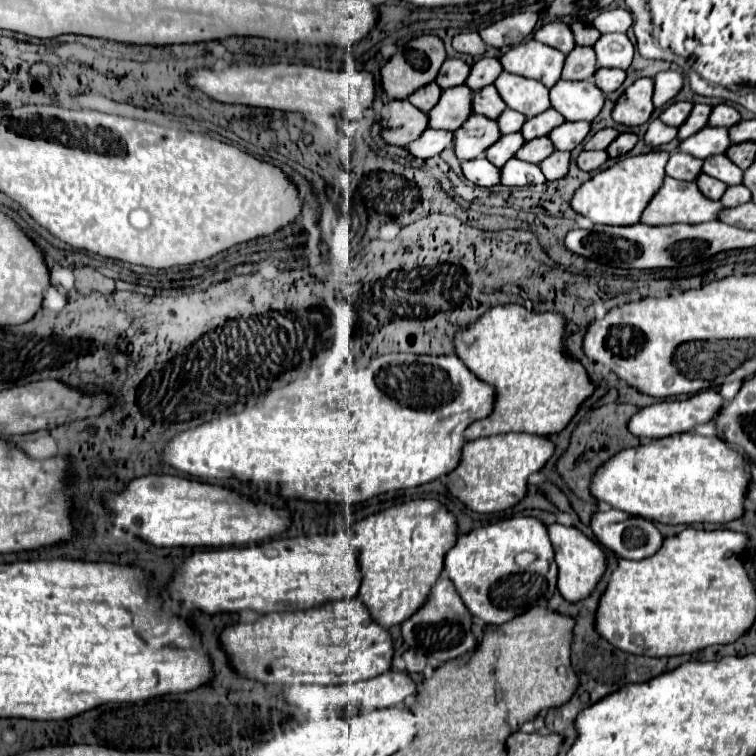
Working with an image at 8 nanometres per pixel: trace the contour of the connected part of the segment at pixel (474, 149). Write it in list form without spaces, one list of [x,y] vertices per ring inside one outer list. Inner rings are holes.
[[[470,115],[458,131],[454,131],[454,153],[460,161],[468,161],[484,153],[500,137],[494,119],[484,115]]]

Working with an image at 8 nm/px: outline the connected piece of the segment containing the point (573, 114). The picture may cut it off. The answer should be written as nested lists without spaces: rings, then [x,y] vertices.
[[[560,79],[554,87],[550,87],[550,103],[566,121],[592,121],[604,105],[604,93],[590,79]]]

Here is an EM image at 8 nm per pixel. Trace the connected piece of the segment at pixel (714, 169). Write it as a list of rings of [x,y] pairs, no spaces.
[[[712,155],[710,159],[706,159],[702,173],[712,175],[714,179],[718,179],[726,185],[742,183],[742,169],[738,169],[726,155]]]

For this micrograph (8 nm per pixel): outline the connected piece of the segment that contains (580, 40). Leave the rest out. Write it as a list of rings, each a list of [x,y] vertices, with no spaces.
[[[576,21],[576,23],[570,25],[570,29],[574,31],[574,41],[576,41],[576,45],[594,45],[594,43],[598,41],[598,37],[600,37],[598,29],[594,29],[590,23],[580,23],[580,21]]]

